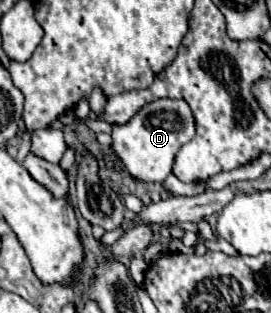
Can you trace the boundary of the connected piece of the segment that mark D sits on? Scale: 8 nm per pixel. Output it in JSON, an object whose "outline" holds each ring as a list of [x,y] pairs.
{"outline":[[[157,99],[145,105],[135,117],[125,125],[113,125],[113,145],[111,149],[123,161],[123,171],[141,183],[161,183],[169,173],[175,153],[183,143],[193,139],[195,121],[189,105],[175,99]]]}

